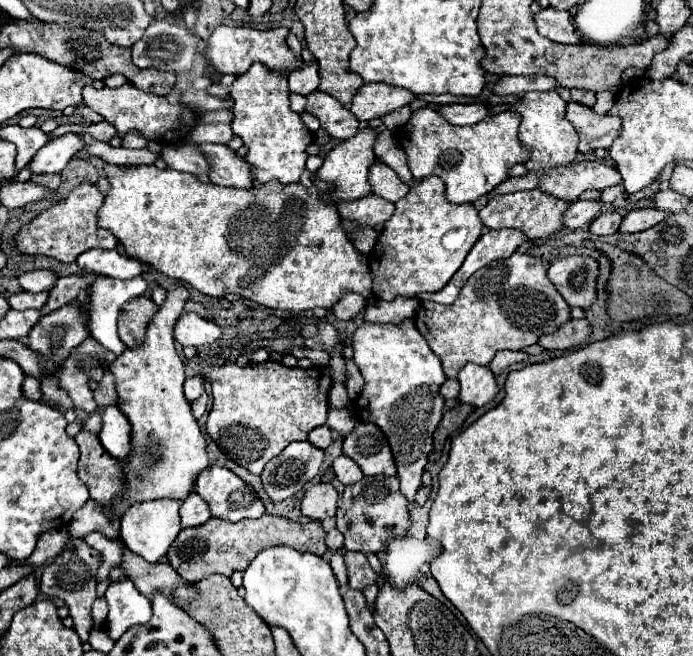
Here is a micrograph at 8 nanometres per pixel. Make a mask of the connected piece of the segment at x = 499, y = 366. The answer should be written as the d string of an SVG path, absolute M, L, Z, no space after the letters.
M503 350L503 352L497 352L497 356L491 360L489 368L491 368L491 372L495 372L495 376L499 376L501 370L505 370L513 364L525 362L527 358L529 358L529 354L523 350Z

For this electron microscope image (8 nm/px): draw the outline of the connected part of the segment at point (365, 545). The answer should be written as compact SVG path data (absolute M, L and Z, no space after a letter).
M365 476L363 480L347 486L335 514L337 530L345 536L345 548L357 550L363 554L377 554L377 552L383 552L391 540L403 538L411 526L407 504L409 502L401 494L397 478Z

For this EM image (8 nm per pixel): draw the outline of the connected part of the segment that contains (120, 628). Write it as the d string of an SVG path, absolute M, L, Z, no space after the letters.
M129 582L109 584L105 592L109 614L105 620L105 632L117 640L135 624L145 624L151 618L151 602Z

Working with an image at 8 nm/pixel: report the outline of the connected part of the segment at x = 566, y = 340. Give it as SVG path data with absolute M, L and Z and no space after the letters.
M587 318L583 320L569 320L557 332L549 336L541 336L539 344L545 350L569 350L573 346L583 344L591 336L591 324Z

